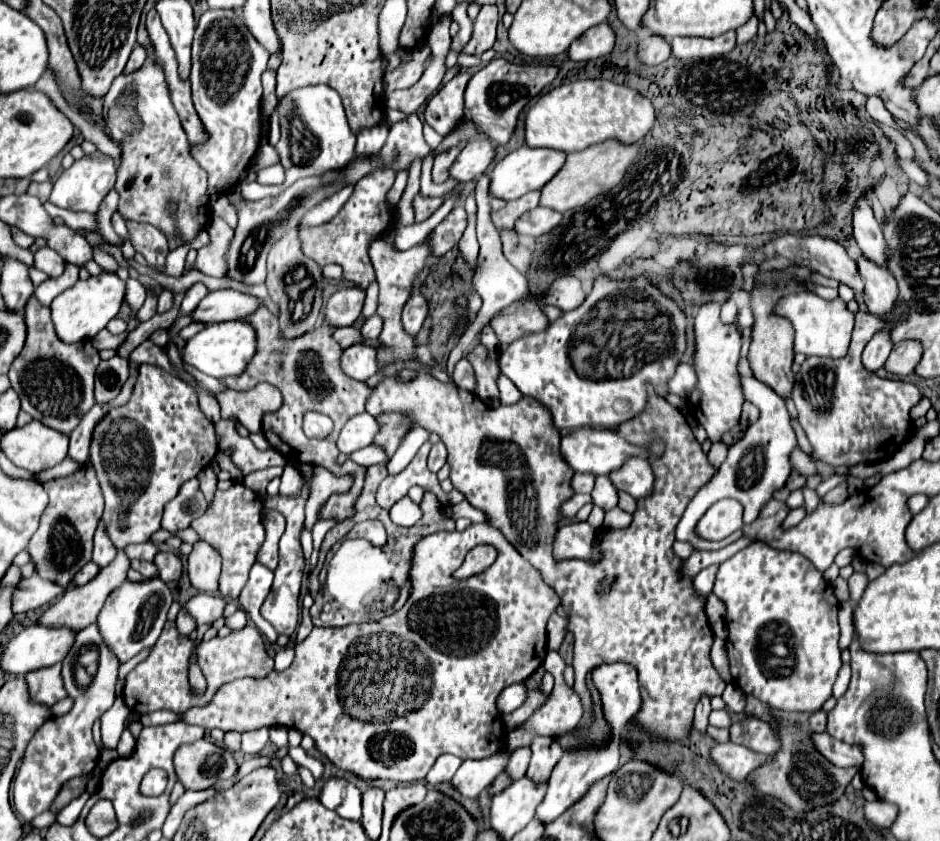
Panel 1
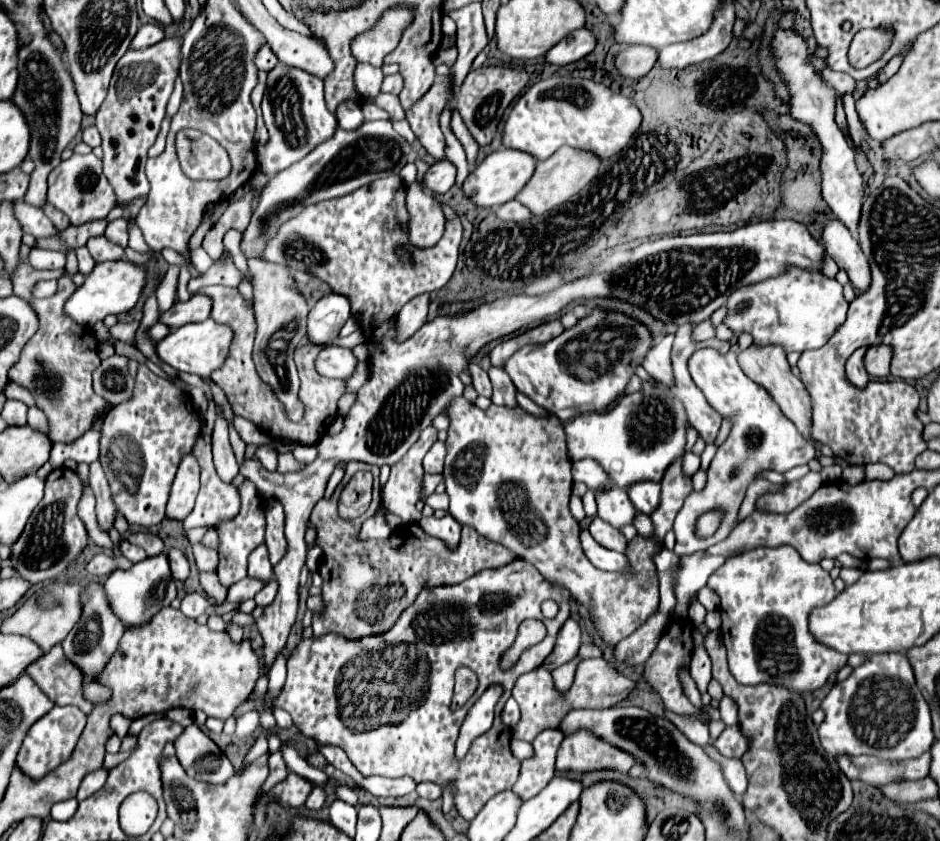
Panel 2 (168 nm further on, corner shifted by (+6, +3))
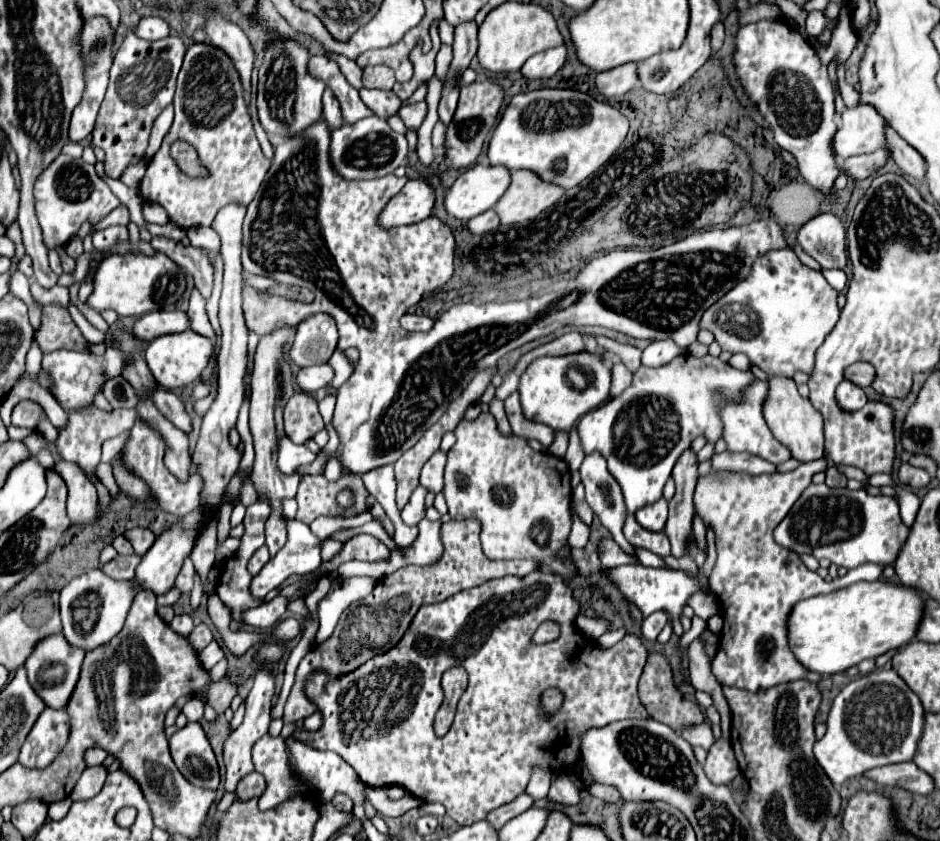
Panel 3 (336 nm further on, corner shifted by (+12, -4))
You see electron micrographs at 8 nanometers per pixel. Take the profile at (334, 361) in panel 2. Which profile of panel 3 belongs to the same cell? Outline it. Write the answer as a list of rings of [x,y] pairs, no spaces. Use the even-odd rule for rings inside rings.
[[[319,364],[319,366],[301,368],[295,380],[297,380],[297,386],[301,388],[301,392],[313,394],[313,392],[325,388],[331,378],[333,378],[333,368],[329,364]]]

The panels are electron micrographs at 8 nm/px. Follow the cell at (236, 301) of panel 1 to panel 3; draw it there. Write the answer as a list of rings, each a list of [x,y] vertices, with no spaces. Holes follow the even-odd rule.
[[[157,310],[157,312],[149,312],[141,316],[133,326],[133,334],[135,338],[141,338],[143,342],[151,342],[157,336],[183,332],[187,328],[189,328],[189,318],[185,312]]]

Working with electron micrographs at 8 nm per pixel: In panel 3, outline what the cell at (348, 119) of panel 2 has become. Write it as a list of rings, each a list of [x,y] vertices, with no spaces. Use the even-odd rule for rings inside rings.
[[[325,88],[325,94],[323,94],[323,116],[327,118],[331,128],[339,128],[343,124],[341,108],[339,108],[337,98],[333,96],[333,92],[329,92],[329,88]]]

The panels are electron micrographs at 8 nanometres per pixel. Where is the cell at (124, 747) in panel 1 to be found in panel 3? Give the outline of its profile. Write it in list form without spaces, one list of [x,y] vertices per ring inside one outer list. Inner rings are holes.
[[[89,748],[85,752],[85,764],[87,766],[97,766],[97,764],[103,764],[103,760],[107,758],[107,752],[103,748]]]

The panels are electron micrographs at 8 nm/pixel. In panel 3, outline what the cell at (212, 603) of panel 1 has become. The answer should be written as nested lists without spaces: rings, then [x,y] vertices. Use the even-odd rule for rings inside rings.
[[[287,516],[287,542],[285,546],[277,552],[275,558],[271,558],[263,570],[253,578],[251,582],[251,594],[257,598],[265,598],[265,594],[277,586],[281,586],[291,574],[309,574],[321,566],[321,544],[323,540],[317,538],[307,524],[295,520],[295,516]]]

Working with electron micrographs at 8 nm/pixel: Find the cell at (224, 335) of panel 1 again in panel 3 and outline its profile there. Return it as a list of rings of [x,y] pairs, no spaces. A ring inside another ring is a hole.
[[[193,330],[159,336],[159,338],[151,340],[145,350],[145,360],[149,364],[149,370],[153,372],[157,384],[167,390],[175,390],[175,388],[195,382],[201,376],[201,372],[205,370],[209,356],[211,356],[211,342]]]

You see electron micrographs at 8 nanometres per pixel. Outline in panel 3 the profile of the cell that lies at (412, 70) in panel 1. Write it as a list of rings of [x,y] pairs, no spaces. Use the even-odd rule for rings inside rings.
[[[361,88],[359,96],[365,102],[365,106],[379,118],[389,118],[389,116],[397,114],[401,104],[403,104],[399,100],[399,96],[395,92],[391,92],[391,90],[367,90],[367,88]]]

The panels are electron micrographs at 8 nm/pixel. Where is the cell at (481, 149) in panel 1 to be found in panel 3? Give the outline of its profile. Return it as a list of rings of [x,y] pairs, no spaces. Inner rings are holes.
[[[409,180],[403,190],[385,204],[377,224],[381,224],[381,228],[417,224],[431,214],[433,204],[433,188],[425,180]]]

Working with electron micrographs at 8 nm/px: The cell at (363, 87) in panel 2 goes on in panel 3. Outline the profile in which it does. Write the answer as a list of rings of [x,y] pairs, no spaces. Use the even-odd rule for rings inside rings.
[[[329,54],[329,58],[333,58],[333,60],[337,60],[337,64],[341,66],[341,72],[345,74],[345,78],[359,90],[363,84],[361,84],[361,68],[353,62],[353,60],[349,60],[349,58],[345,58],[345,56],[339,56],[339,54]]]

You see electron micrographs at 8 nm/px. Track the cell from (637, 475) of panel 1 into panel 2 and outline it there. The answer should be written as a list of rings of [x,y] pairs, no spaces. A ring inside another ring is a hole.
[[[637,481],[627,487],[627,495],[631,497],[631,503],[641,511],[641,513],[651,513],[659,505],[659,483],[655,481]]]

